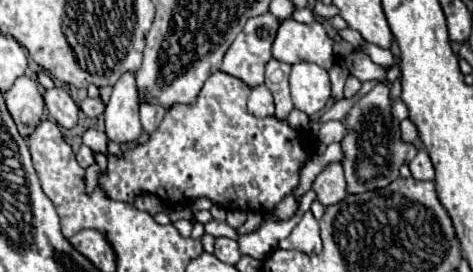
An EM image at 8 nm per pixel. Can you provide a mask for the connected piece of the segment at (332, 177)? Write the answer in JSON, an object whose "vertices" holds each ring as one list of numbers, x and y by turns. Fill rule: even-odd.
{"vertices":[[330,164,312,184,312,190,316,192,316,198,322,206,338,204,348,196,346,190,346,180,344,180,344,170,342,164]]}

